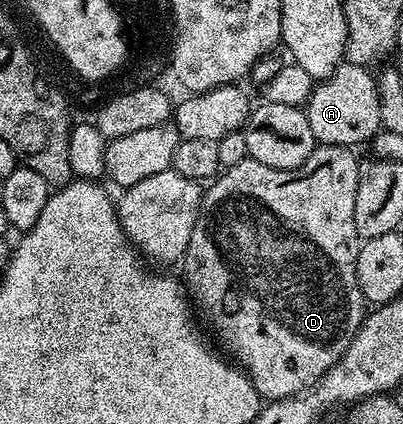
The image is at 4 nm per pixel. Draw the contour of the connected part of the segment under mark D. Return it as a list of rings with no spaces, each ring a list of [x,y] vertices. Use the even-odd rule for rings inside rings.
[[[316,144],[309,159],[305,159],[305,163],[301,163],[301,167],[296,169],[265,167],[265,163],[257,163],[253,158],[246,156],[235,166],[224,168],[206,186],[205,192],[202,194],[199,214],[193,223],[193,231],[189,235],[189,247],[181,258],[185,289],[194,308],[198,312],[199,309],[203,312],[203,317],[211,324],[212,331],[223,340],[224,347],[232,353],[230,356],[233,358],[234,364],[246,373],[260,398],[267,401],[280,401],[286,397],[295,397],[316,385],[339,362],[341,355],[345,355],[353,335],[357,335],[363,322],[365,298],[359,289],[359,280],[357,279],[357,259],[359,258],[361,238],[357,231],[357,223],[353,223],[353,207],[357,199],[361,161],[351,153],[354,152],[346,145]]]

